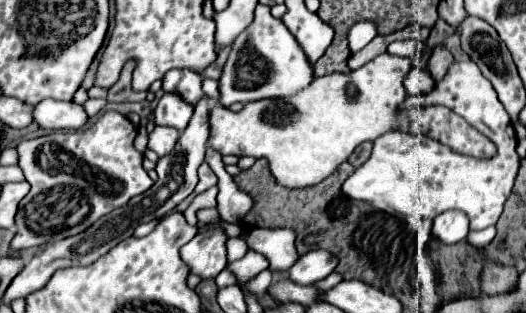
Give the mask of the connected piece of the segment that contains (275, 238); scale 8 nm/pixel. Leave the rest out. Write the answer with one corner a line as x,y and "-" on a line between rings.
256,228
250,234
246,234
246,242
250,250
256,250
262,256
266,256
272,272
286,272
290,264
294,264
298,256
294,248
294,240
296,234
288,228
278,228
278,230

